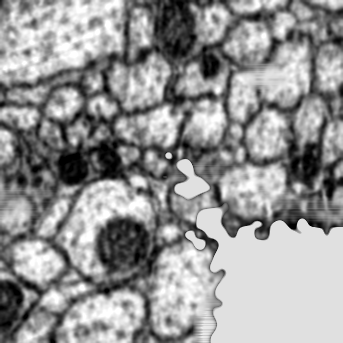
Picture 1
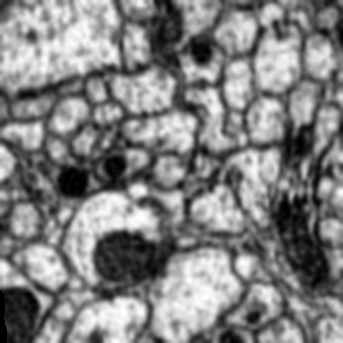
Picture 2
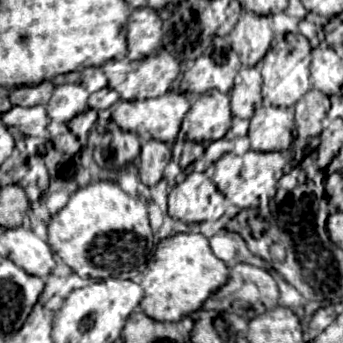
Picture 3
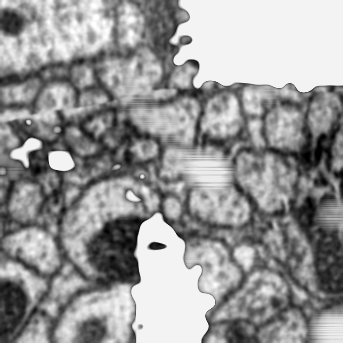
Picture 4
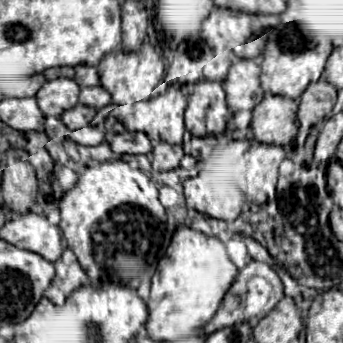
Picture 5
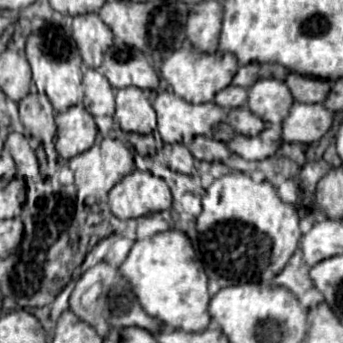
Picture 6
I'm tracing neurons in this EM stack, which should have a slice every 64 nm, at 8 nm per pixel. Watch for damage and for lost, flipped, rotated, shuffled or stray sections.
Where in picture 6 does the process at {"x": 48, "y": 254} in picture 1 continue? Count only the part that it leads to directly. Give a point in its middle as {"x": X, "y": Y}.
{"x": 329, "y": 239}

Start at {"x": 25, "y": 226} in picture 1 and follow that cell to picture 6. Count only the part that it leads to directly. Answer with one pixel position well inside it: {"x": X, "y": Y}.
{"x": 333, "y": 192}

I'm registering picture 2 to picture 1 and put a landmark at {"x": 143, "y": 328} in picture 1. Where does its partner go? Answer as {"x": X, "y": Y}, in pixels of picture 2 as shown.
{"x": 146, "y": 333}

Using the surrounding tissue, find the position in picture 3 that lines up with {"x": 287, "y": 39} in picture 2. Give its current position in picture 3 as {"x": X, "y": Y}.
{"x": 295, "y": 51}

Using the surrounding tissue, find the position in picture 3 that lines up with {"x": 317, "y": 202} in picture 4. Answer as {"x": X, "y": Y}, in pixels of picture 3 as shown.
{"x": 296, "y": 195}

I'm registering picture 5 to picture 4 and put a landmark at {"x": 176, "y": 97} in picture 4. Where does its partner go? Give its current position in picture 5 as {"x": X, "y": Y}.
{"x": 163, "y": 93}

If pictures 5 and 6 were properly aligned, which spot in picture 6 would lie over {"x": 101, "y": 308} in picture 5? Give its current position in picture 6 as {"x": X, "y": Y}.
{"x": 256, "y": 306}

